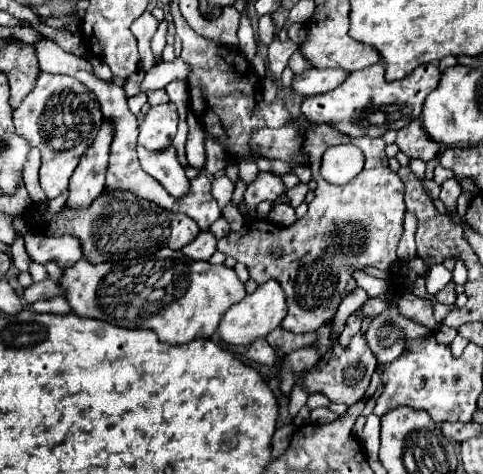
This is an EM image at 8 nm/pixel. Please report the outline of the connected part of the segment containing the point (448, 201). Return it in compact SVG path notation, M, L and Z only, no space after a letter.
M450 178L450 180L446 180L444 184L442 184L442 192L440 192L440 200L446 204L446 208L448 208L448 212L452 212L454 208L456 208L456 198L460 196L460 186L458 186L458 182L454 180L454 178Z

